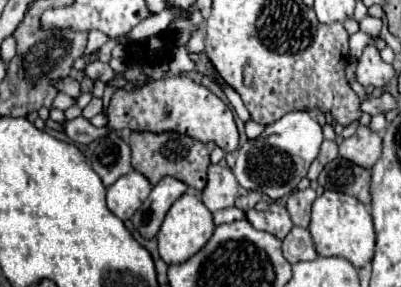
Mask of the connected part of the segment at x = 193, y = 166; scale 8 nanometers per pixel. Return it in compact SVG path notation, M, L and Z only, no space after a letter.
M132 131L128 137L128 145L132 149L132 167L140 171L152 185L156 185L162 177L176 177L184 181L188 187L202 191L206 185L206 169L210 165L210 151L216 147L214 143L200 143L188 135L164 131Z

